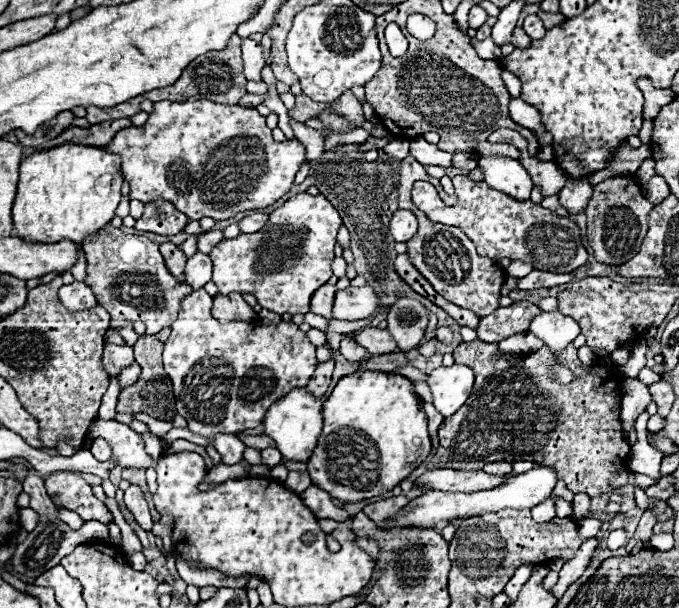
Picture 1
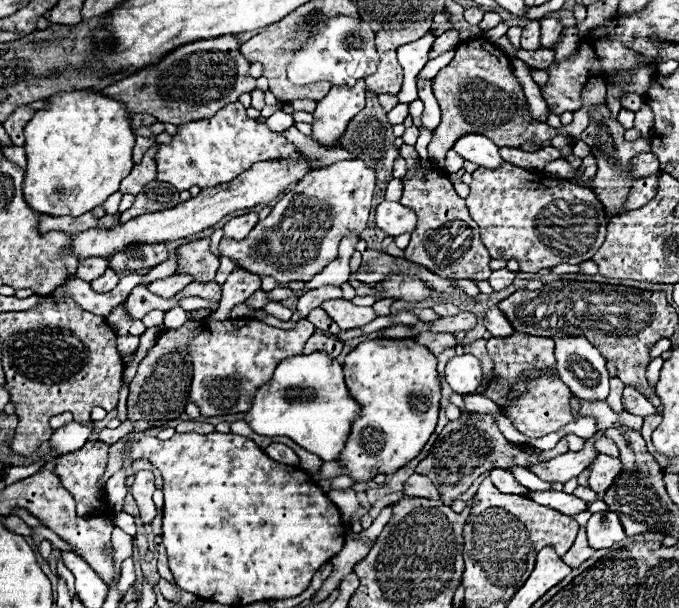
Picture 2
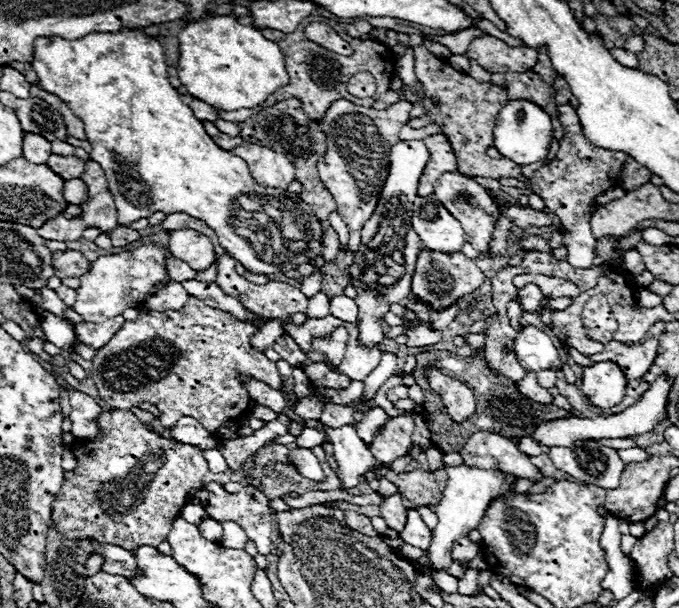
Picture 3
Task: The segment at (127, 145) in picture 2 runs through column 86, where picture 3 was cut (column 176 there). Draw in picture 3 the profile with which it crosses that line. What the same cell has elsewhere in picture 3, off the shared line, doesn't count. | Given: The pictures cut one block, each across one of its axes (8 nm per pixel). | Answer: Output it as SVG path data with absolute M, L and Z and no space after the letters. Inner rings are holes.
M136 28L136 30L120 30L120 32L92 32L92 34L86 34L84 38L78 38L78 40L64 40L60 36L44 36L44 38L36 38L34 40L34 60L32 60L32 68L36 70L38 74L38 88L40 90L46 90L54 96L58 96L60 100L64 100L68 104L68 108L80 116L80 120L84 122L84 130L86 130L86 138L92 146L92 152L90 152L90 160L98 162L104 172L106 172L106 178L108 178L108 186L110 186L110 192L114 196L114 202L116 202L116 216L118 216L118 226L128 226L140 218L148 218L150 214L154 212L164 212L164 214L172 214L172 212L184 212L184 214L190 214L198 220L204 220L216 234L218 234L218 240L220 240L220 246L232 254L238 262L242 262L246 266L246 270L250 272L256 272L256 274L276 274L276 272L286 272L286 270L294 270L298 264L304 264L308 262L308 258L316 258L320 256L320 252L316 254L316 248L320 250L322 246L320 244L320 236L322 236L322 226L320 226L320 220L310 212L310 206L302 202L300 196L294 196L286 190L276 190L276 188L264 188L260 184L256 184L256 180L250 176L248 172L248 166L246 162L240 158L240 156L234 156L230 154L228 150L222 150L220 146L216 146L212 142L212 138L204 132L204 126L202 122L194 116L194 112L190 110L190 106L186 106L182 100L180 100L180 94L176 92L176 88L172 88L172 84L168 82L168 72L166 72L166 60L164 60L164 52L162 52L162 46L156 38L152 36L146 36L142 28ZM234 226L246 226L246 228L252 228L256 226L258 230L258 240L248 240L244 236L238 236L234 232ZM264 230L268 230L272 234L272 240L268 240L264 236Z

